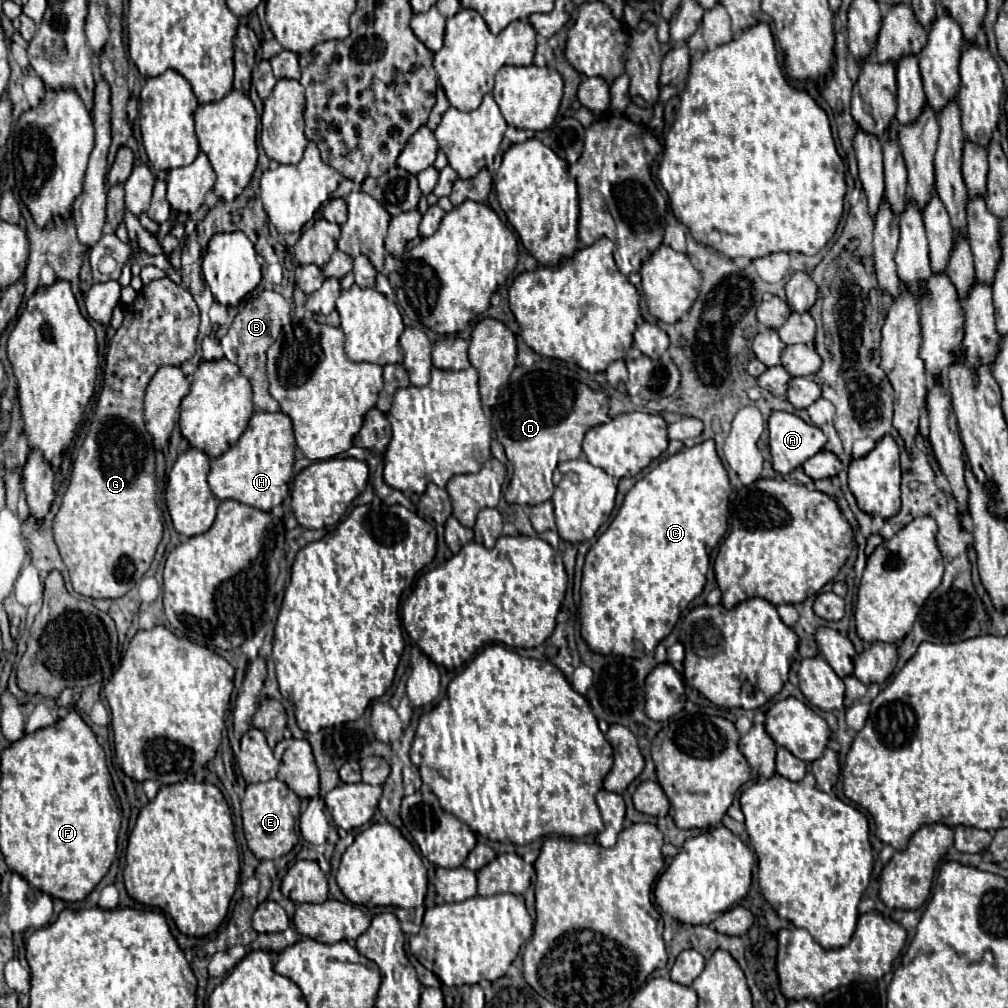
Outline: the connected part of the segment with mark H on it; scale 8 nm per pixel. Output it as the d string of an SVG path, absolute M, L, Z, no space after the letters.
M254 412L240 440L212 462L208 484L214 496L220 500L232 498L270 512L274 506L282 504L284 496L290 490L288 482L292 480L294 450L296 442L290 416L286 416L284 412Z

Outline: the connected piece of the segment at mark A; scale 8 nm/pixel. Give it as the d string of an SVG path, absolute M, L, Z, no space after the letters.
M772 412L768 428L772 466L780 474L802 466L810 456L820 452L828 440L818 426L806 424L802 418L788 412Z

